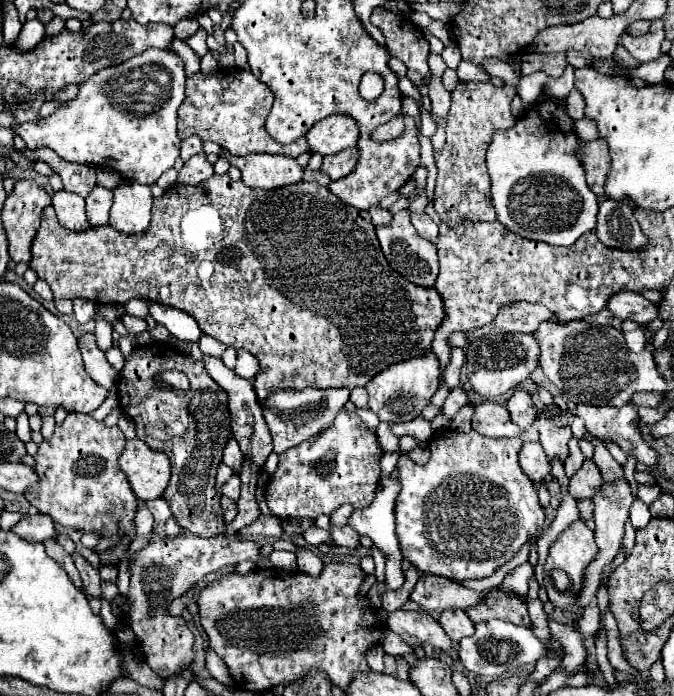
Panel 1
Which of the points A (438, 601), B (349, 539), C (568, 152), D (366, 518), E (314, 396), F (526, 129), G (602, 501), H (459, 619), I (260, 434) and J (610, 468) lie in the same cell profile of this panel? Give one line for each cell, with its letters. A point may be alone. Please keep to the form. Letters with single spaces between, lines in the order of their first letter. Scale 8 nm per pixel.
A
B
C F
D
E
G
H
I
J

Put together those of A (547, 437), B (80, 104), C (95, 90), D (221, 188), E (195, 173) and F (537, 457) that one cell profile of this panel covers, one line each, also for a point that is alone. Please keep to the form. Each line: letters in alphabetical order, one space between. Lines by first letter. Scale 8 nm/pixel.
A
B C
D
E
F

